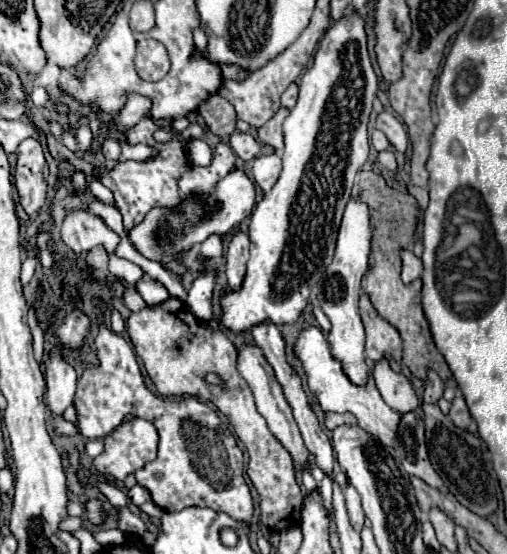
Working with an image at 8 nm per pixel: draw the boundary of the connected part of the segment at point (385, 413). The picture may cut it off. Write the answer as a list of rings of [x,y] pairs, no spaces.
[[[316,326],[304,328],[300,332],[298,342],[296,342],[296,354],[302,360],[304,370],[308,374],[308,386],[310,386],[312,394],[318,398],[324,412],[352,412],[358,418],[358,426],[362,430],[366,430],[368,434],[378,438],[382,444],[394,446],[394,434],[398,434],[400,414],[396,410],[390,410],[390,406],[386,406],[382,402],[382,396],[378,394],[378,388],[374,386],[372,372],[368,374],[368,380],[364,386],[350,382],[350,378],[346,378],[346,374],[342,370],[342,362],[338,362],[330,354],[330,344],[326,342],[320,328],[316,328]]]

